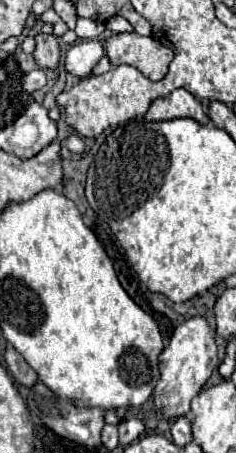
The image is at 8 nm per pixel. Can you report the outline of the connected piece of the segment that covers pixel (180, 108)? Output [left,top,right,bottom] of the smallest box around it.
[145,88,209,124]

